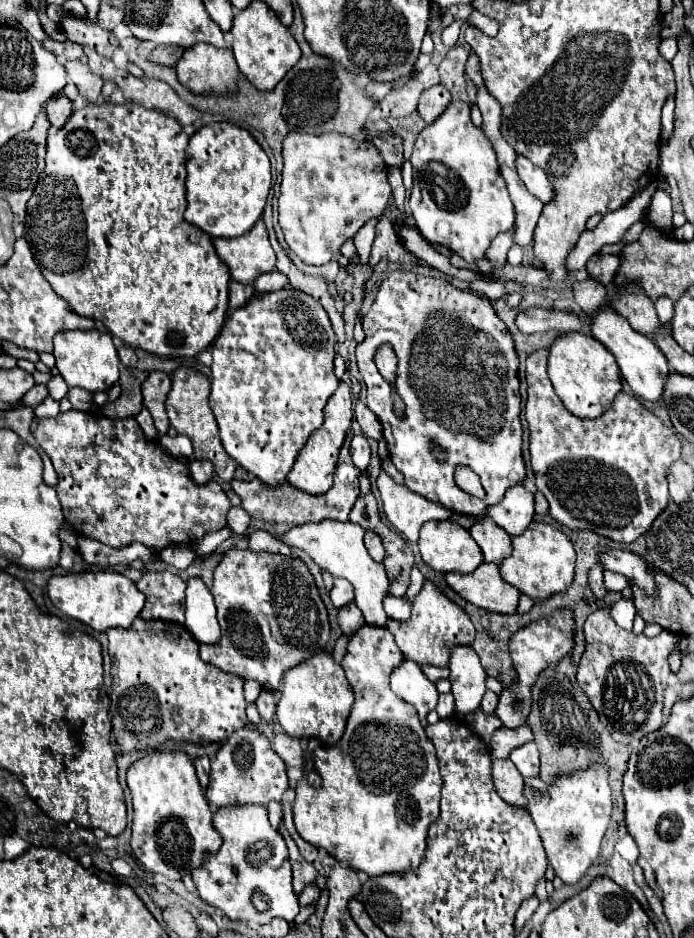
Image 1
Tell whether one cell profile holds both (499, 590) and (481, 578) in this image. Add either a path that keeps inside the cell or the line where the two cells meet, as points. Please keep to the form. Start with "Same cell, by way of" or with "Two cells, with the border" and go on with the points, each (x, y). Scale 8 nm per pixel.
Same cell, by way of (491, 580)

